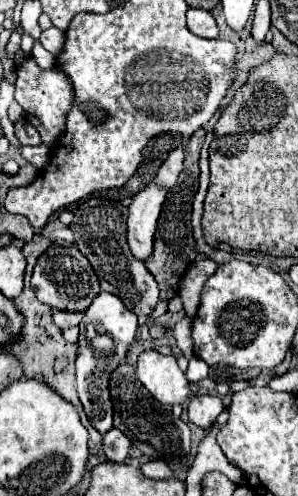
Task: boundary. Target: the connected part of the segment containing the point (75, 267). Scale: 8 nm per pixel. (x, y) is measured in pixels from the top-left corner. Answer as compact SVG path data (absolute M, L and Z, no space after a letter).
M50 246L36 262L34 266L34 274L32 274L32 288L36 292L36 298L48 306L52 306L54 310L86 310L92 300L98 296L100 292L100 284L96 278L96 272L92 270L88 258L84 254L80 254L80 250L76 250L74 246Z

